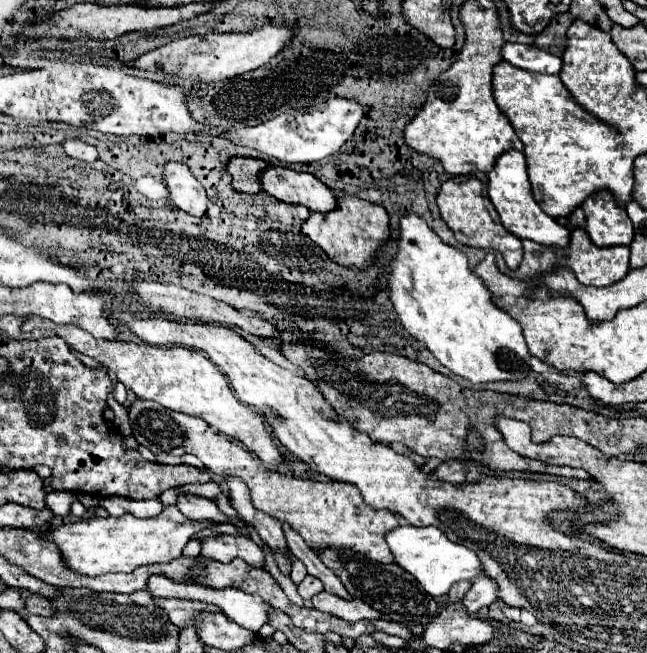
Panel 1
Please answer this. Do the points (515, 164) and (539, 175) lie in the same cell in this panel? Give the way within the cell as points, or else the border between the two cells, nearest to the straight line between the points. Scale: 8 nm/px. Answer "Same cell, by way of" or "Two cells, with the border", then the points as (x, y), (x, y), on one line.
Two cells, with the border (523, 152), (526, 157), (527, 173), (534, 200), (538, 202), (540, 208), (548, 216), (555, 218)

